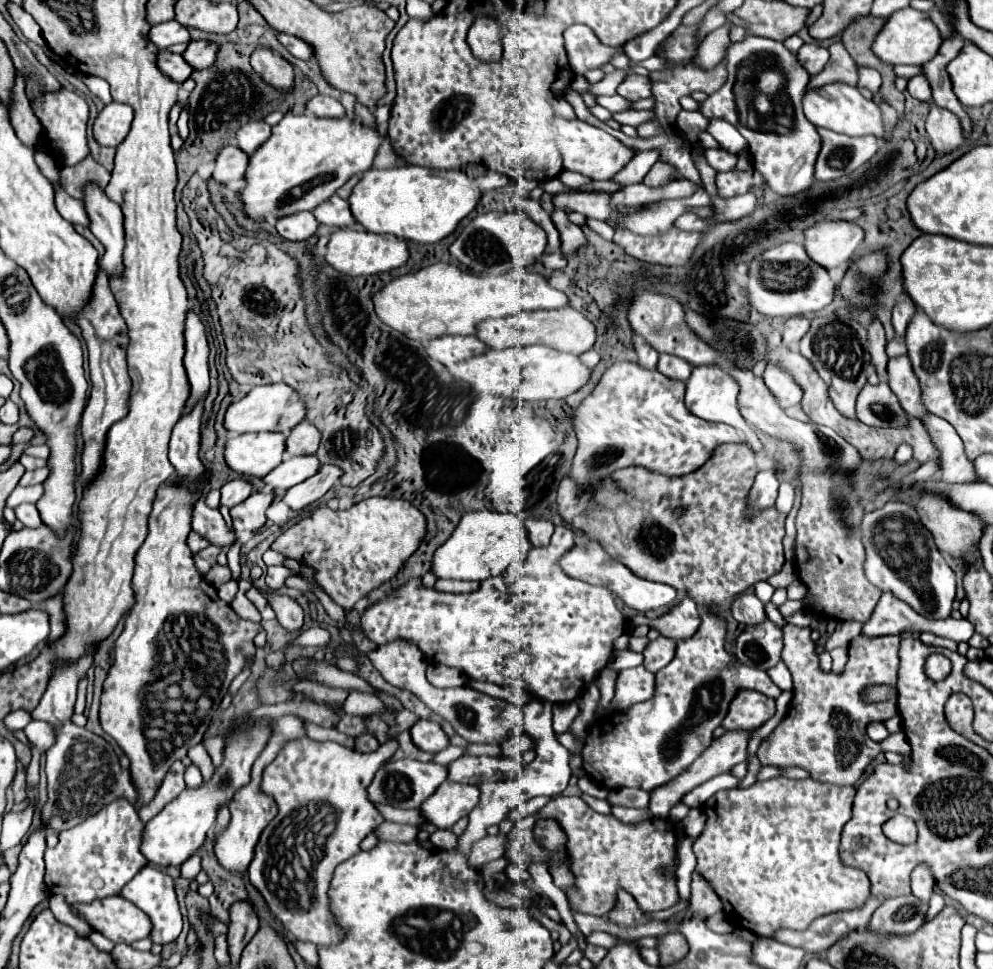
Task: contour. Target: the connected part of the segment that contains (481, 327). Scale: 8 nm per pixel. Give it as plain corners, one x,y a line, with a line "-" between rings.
562,306
556,310
536,310
536,312
520,312
516,316
506,316
506,318
496,318
496,320
484,320
478,324
476,330
478,340
482,340
488,348
502,350
508,346
530,346
530,344
544,344
560,352
570,352
574,356
580,356
582,352
590,350
596,332
592,322
580,314
578,310
570,306

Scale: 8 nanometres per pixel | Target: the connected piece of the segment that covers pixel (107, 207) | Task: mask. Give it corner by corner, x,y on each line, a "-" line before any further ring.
86,186
84,196
86,212
90,216
90,230
106,248
104,256
100,258
100,268
106,272
108,278
122,278
124,262
124,228
122,228
122,210
116,202
108,200
106,194
96,186

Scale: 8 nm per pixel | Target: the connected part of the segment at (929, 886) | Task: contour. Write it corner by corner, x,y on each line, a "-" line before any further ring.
922,864
912,872
912,894
922,902
930,902
932,892
934,892
934,878
930,876
930,870

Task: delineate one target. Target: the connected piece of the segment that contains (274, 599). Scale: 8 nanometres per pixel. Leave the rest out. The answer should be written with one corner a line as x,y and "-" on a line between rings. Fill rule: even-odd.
260,590
260,594
270,602
272,610
276,612
276,620
286,628
286,630
298,630
304,622
304,610
296,600
284,594
268,594

